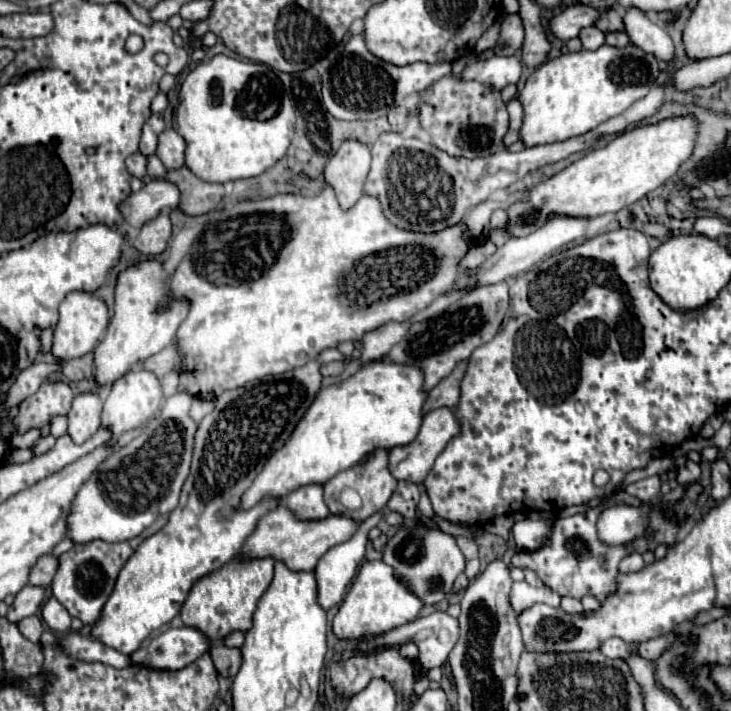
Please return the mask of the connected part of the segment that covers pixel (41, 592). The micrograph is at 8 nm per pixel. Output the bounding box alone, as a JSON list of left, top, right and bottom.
[7,585,47,623]

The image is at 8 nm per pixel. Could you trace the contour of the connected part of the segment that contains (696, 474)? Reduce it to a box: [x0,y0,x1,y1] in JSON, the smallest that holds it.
[677,463,701,485]

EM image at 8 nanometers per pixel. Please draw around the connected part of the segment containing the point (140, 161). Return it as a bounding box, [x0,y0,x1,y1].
[125,153,145,179]

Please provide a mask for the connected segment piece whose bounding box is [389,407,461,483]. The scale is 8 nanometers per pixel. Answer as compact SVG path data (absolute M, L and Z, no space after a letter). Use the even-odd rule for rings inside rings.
M441 407L441 409L433 409L427 413L427 417L423 417L423 425L417 433L417 437L409 443L409 445L401 445L397 449L389 451L389 469L397 479L403 481L411 481L411 483L423 483L427 473L431 471L437 455L445 449L445 445L457 437L461 433L461 423L457 421L453 409L449 407Z

